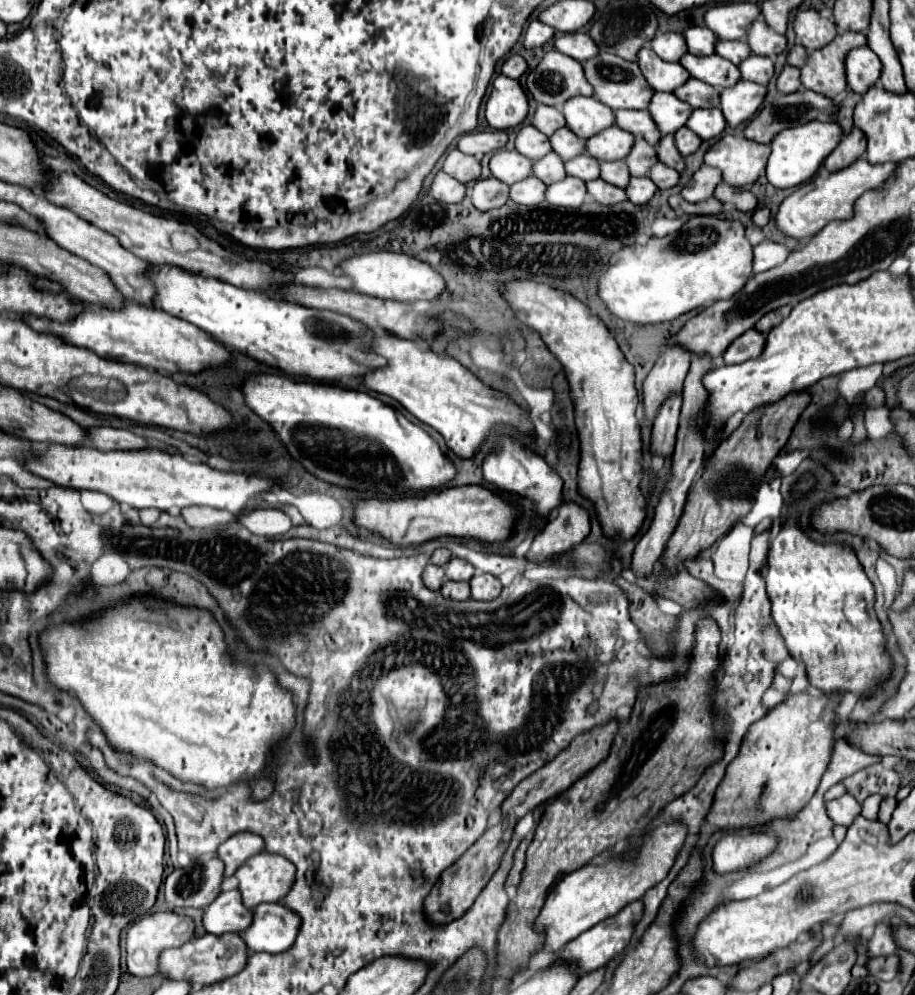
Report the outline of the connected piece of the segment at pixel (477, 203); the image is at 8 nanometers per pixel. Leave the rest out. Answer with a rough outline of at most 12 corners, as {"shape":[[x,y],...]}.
{"shape":[[490,177],[470,187],[476,209],[490,211],[508,201],[510,187]]}

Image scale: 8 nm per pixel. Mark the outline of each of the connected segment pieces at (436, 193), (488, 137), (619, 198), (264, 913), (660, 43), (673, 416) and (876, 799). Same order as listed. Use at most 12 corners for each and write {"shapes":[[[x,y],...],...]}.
{"shapes":[[[440,171],[430,195],[444,203],[460,203],[466,185]],[[472,131],[458,149],[474,157],[504,149],[506,131]],[[602,179],[588,181],[588,195],[598,203],[622,203],[626,191]],[[262,903],[244,931],[252,951],[282,953],[294,945],[296,911]],[[658,33],[652,49],[664,61],[686,53],[682,33]],[[670,393],[654,419],[652,455],[670,457],[682,393]],[[870,795],[862,803],[862,817],[876,821],[880,795]]]}

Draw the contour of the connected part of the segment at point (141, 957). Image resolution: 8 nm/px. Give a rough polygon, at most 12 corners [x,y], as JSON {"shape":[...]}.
{"shape":[[148,913],[128,927],[128,971],[158,975],[162,949],[194,939],[186,915]]}

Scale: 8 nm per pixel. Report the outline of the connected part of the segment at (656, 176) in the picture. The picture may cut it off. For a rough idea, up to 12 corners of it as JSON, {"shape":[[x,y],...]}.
{"shape":[[656,163],[650,179],[658,189],[670,189],[680,181],[680,173],[664,163]]}

